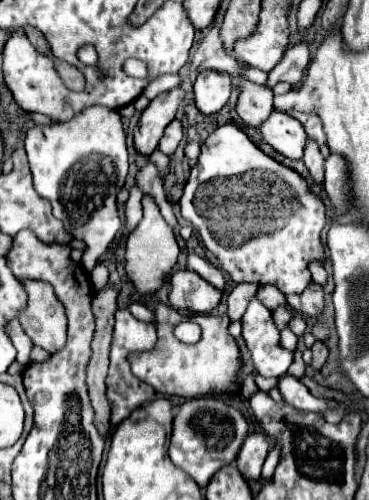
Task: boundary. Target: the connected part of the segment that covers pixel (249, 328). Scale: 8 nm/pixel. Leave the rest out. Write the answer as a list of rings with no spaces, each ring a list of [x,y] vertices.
[[[253,297],[241,319],[243,339],[251,353],[251,361],[259,375],[281,377],[291,365],[289,351],[279,343],[279,329],[273,323],[271,311],[261,305],[259,297]]]

